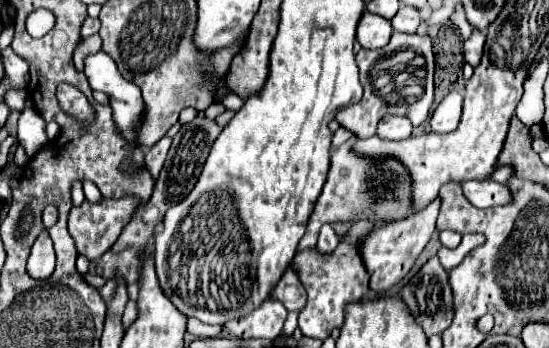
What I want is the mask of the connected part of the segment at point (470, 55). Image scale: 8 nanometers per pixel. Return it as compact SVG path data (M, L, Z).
M473 29L471 37L465 39L465 43L463 43L463 55L465 55L465 61L471 63L473 67L477 67L479 61L481 61L483 45L485 45L485 33L481 33L479 29Z

